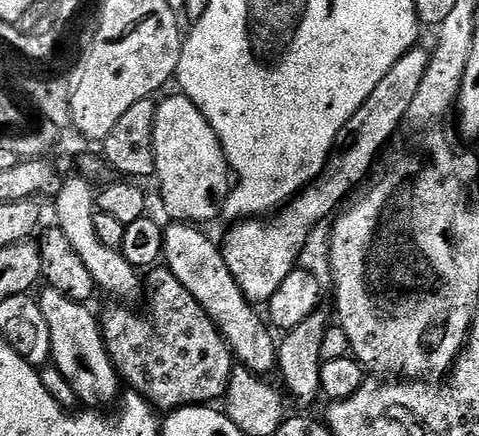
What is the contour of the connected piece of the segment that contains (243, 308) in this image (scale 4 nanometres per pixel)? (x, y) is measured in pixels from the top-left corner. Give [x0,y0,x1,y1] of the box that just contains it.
[163,222,279,374]

